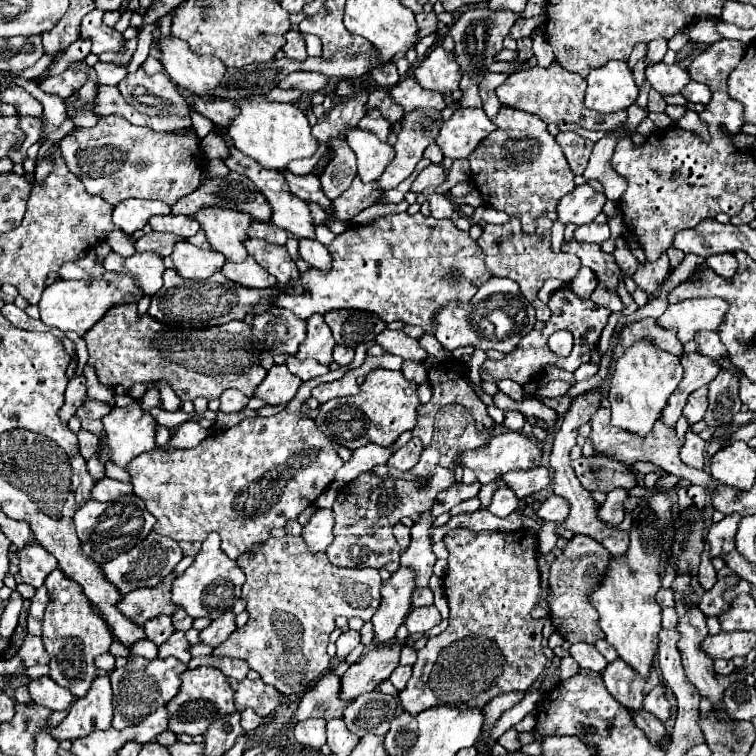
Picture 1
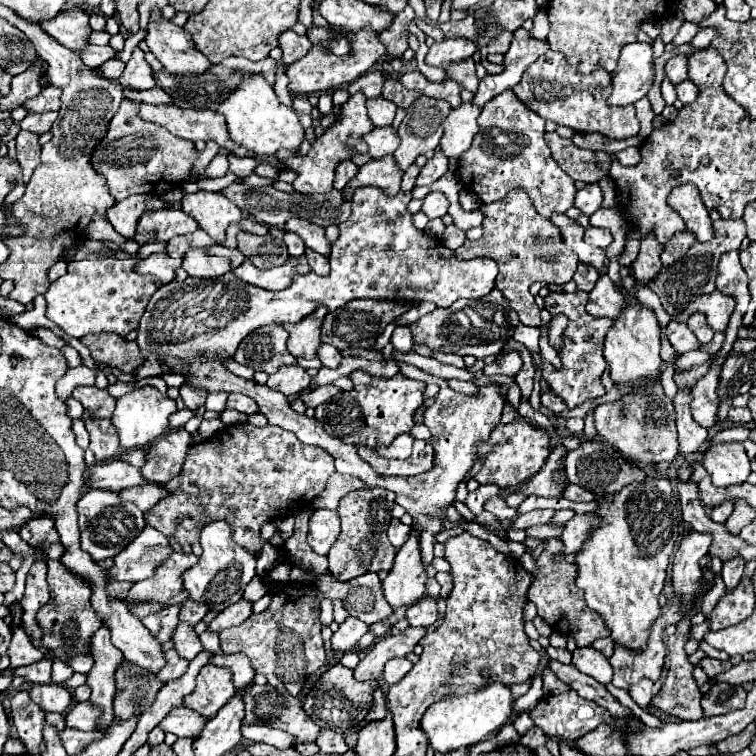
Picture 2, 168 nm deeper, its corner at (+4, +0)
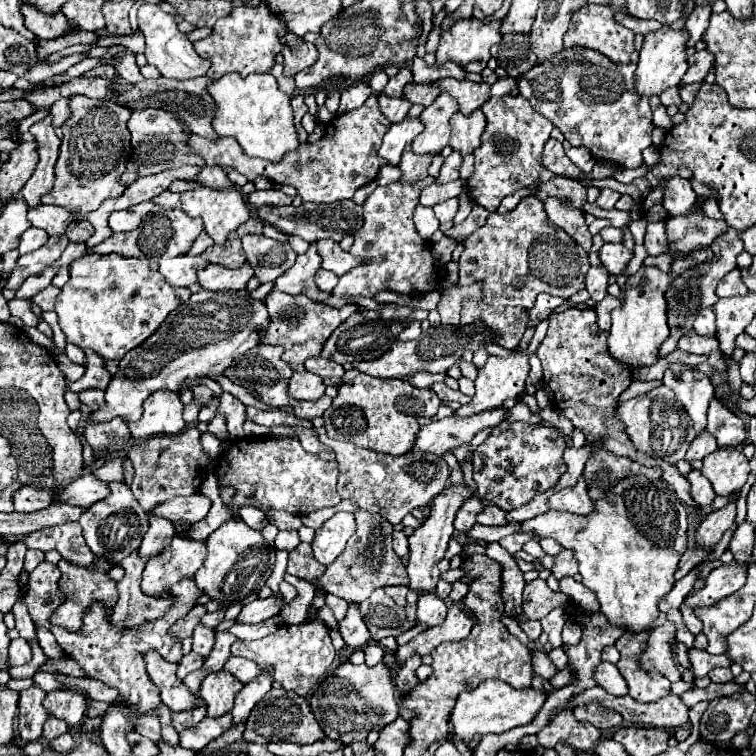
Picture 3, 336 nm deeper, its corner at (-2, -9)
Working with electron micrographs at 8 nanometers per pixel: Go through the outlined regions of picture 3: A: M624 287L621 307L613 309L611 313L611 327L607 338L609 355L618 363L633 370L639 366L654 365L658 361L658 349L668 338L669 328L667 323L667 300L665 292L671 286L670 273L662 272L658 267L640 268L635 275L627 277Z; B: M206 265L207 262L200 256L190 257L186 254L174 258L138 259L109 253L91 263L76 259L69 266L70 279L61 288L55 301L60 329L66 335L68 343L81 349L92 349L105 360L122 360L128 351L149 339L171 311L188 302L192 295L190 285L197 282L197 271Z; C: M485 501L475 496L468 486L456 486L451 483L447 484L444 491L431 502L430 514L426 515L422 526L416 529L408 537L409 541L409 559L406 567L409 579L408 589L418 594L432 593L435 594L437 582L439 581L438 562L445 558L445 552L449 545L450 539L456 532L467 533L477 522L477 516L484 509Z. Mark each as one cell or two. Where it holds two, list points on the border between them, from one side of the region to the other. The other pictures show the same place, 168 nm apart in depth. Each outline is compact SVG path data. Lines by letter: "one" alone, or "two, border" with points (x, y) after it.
A: one
B: two, border (159, 259), (158, 271), (169, 284), (173, 286), (187, 286), (189, 288)
C: two, border (474, 496), (470, 496), (455, 512), (452, 522), (455, 530)

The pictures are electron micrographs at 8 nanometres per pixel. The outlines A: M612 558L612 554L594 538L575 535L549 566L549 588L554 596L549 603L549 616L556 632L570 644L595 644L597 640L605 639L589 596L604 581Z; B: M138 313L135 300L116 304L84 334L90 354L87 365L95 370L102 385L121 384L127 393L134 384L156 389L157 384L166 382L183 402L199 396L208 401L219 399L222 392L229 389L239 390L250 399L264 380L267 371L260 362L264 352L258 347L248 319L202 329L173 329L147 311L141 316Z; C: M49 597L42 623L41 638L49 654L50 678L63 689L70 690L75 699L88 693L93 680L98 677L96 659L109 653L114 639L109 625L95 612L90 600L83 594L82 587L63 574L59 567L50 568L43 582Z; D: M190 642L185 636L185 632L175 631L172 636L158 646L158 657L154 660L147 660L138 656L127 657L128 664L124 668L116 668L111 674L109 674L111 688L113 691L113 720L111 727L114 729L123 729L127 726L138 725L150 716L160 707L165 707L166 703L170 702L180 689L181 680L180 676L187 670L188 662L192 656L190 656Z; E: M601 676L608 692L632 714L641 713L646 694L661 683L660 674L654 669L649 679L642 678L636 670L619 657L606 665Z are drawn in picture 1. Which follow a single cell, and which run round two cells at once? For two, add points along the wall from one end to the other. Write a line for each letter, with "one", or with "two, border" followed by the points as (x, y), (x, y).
A: one
B: one
C: one
D: two, border (157, 657), (172, 656), (186, 665)
E: one

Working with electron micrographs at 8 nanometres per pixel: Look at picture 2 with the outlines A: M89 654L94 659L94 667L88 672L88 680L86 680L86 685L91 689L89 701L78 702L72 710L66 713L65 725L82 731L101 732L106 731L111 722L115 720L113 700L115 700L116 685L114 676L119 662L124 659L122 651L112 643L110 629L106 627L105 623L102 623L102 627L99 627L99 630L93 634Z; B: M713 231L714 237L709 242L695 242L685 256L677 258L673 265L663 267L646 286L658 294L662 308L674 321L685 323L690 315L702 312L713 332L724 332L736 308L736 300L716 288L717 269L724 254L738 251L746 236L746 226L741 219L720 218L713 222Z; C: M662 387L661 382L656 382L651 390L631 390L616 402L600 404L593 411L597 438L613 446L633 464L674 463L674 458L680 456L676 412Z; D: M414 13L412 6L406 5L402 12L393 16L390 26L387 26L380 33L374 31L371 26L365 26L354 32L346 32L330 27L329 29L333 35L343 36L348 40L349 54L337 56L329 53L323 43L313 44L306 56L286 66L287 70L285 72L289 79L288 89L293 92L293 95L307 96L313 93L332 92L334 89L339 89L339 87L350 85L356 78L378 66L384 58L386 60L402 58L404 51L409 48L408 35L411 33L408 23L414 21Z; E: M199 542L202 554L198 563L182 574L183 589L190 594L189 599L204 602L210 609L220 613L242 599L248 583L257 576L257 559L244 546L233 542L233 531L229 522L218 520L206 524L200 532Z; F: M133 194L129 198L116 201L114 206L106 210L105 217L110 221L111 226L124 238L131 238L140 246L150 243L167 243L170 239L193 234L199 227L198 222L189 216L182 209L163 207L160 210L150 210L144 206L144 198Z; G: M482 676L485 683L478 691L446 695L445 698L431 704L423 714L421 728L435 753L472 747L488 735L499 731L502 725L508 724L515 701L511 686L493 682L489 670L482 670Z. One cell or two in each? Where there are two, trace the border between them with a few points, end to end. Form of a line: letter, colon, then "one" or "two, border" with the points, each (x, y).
A: two, border (89, 701), (90, 704), (100, 710), (94, 721), (94, 730)
B: two, border (716, 289), (700, 295), (682, 312), (677, 313), (672, 318)
C: one
D: two, border (379, 33), (378, 39), (386, 48), (385, 57)
E: one
F: two, border (147, 211), (144, 211), (139, 216), (132, 238)
G: one

